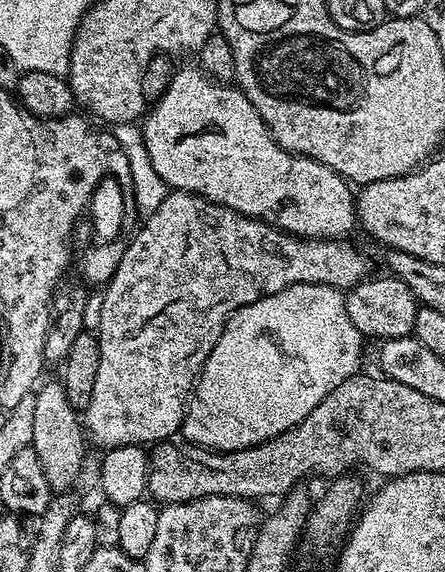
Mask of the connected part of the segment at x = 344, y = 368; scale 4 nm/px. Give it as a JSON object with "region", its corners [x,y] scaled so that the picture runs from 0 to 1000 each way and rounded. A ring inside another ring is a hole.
{"region":[[[701,495],[658,498],[627,512],[575,523],[575,530],[557,530],[539,537],[512,558],[485,607],[467,621],[463,638],[454,643],[449,664],[443,668],[418,719],[418,734],[409,740],[407,762],[418,762],[416,769],[429,778],[452,778],[456,785],[479,785],[492,792],[519,792],[533,785],[555,785],[560,778],[580,778],[587,771],[600,771],[607,764],[665,747],[737,689],[755,684],[755,677],[764,677],[773,663],[793,659],[807,650],[811,638],[804,636],[813,631],[813,601],[818,601],[813,582],[800,579],[800,572],[791,572],[791,558],[782,558],[778,512],[766,505],[746,503],[744,498],[703,498]]]}

